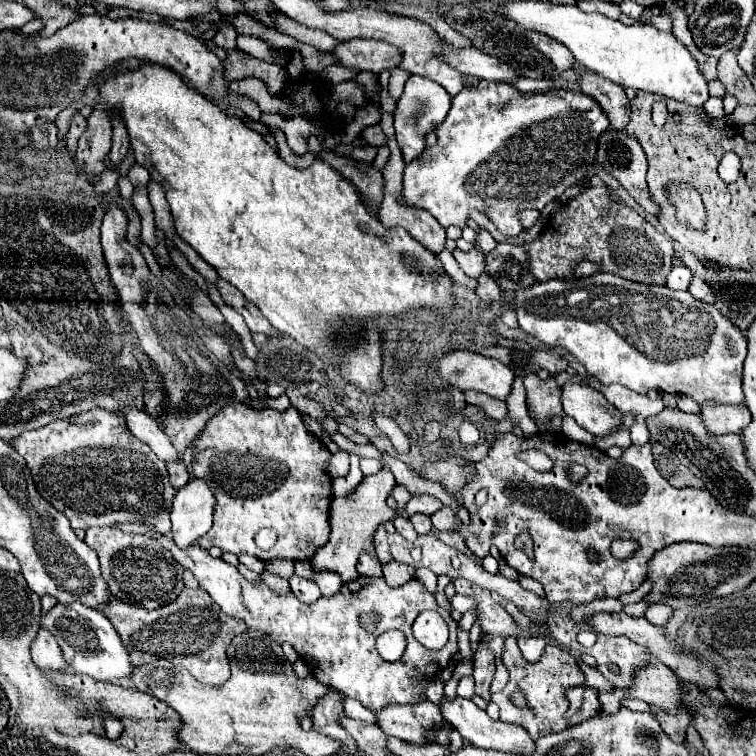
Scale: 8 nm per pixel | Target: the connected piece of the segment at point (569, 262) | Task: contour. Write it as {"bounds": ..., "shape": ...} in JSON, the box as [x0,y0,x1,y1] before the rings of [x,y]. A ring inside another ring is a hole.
{"bounds":[527,174,673,284],"shape":[[[595,174],[589,188],[575,200],[561,206],[561,212],[553,216],[553,226],[545,228],[533,244],[527,244],[531,270],[539,282],[561,278],[579,278],[573,268],[581,260],[591,260],[615,276],[641,282],[641,284],[667,284],[667,276],[673,268],[673,242],[649,224],[635,210],[625,206],[623,200],[613,200],[605,182]],[[567,226],[567,230],[559,228]]]}

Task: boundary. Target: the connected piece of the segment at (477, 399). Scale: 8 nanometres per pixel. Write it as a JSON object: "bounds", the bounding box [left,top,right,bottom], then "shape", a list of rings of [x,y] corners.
{"bounds":[465,390,507,422],"shape":[[[467,390],[465,398],[467,398],[467,404],[483,408],[483,412],[487,414],[487,418],[491,418],[495,422],[501,422],[501,420],[507,418],[507,404],[503,400],[495,400],[491,396],[475,392],[475,390]]]}

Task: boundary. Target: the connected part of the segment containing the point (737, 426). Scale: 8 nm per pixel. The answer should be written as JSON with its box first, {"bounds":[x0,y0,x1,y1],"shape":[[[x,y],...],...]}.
{"bounds":[699,400,751,434],"shape":[[[713,400],[701,404],[699,416],[713,434],[741,434],[743,428],[751,422],[751,414],[745,404],[715,404]]]}

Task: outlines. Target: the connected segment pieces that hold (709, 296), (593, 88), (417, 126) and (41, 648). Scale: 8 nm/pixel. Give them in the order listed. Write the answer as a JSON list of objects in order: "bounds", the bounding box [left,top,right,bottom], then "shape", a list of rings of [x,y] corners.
[{"bounds":[689,276,715,304],"shape":[[[693,276],[693,278],[691,278],[689,292],[691,292],[697,300],[701,300],[701,302],[709,302],[709,304],[715,302],[715,296],[713,296],[711,288],[709,288],[709,286],[705,284],[705,280],[701,280],[699,276]]]},{"bounds":[581,72,631,130],"shape":[[[581,72],[581,90],[587,96],[593,96],[593,100],[607,112],[607,118],[611,122],[611,128],[615,130],[625,130],[627,120],[631,116],[631,106],[629,98],[625,96],[625,90],[619,88],[617,84],[611,84],[611,80],[595,74],[595,72]]]},{"bounds":[395,76,451,162],"shape":[[[411,76],[395,106],[395,134],[405,162],[413,162],[425,150],[425,134],[439,126],[451,108],[451,96],[443,86],[423,76]]]},{"bounds":[31,628,71,674],"shape":[[[41,628],[31,644],[31,658],[33,662],[47,674],[53,670],[59,672],[71,672],[71,668],[67,666],[67,662],[61,656],[61,648],[57,644],[57,640],[51,636],[51,632],[47,632],[47,628]]]}]

